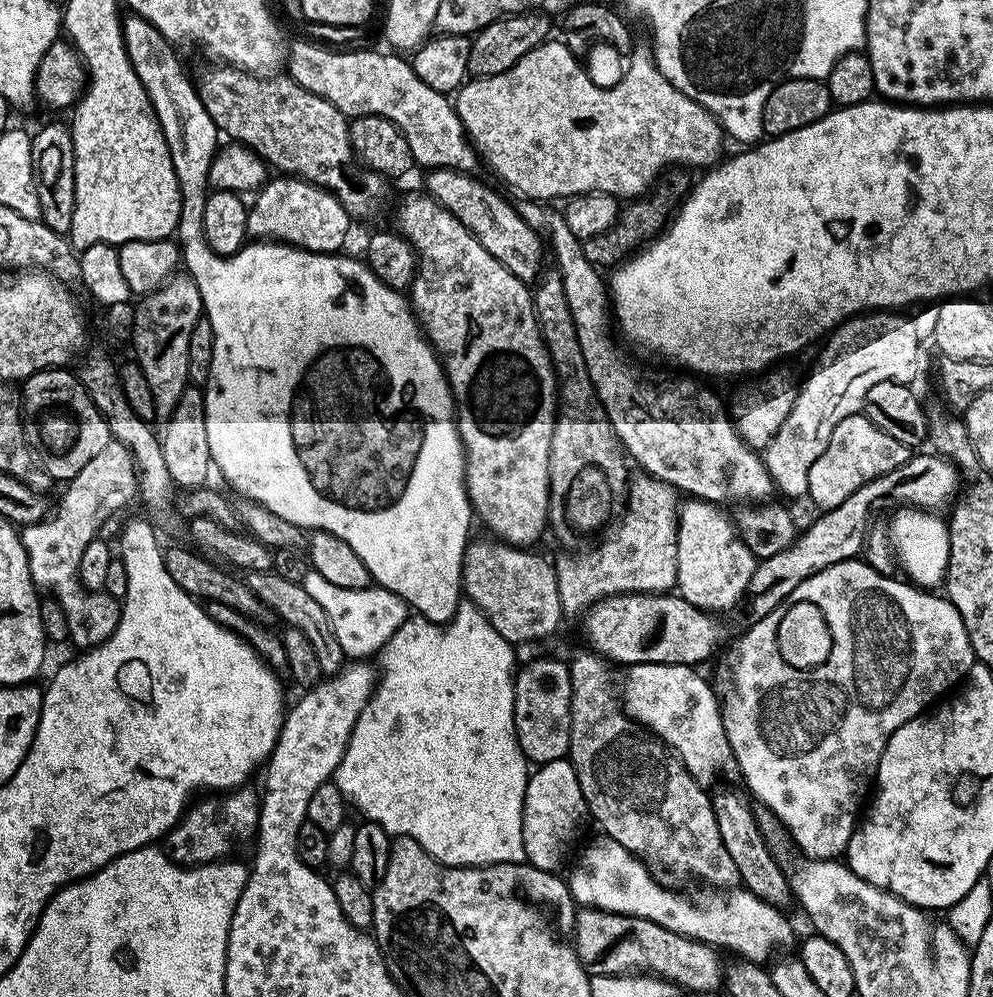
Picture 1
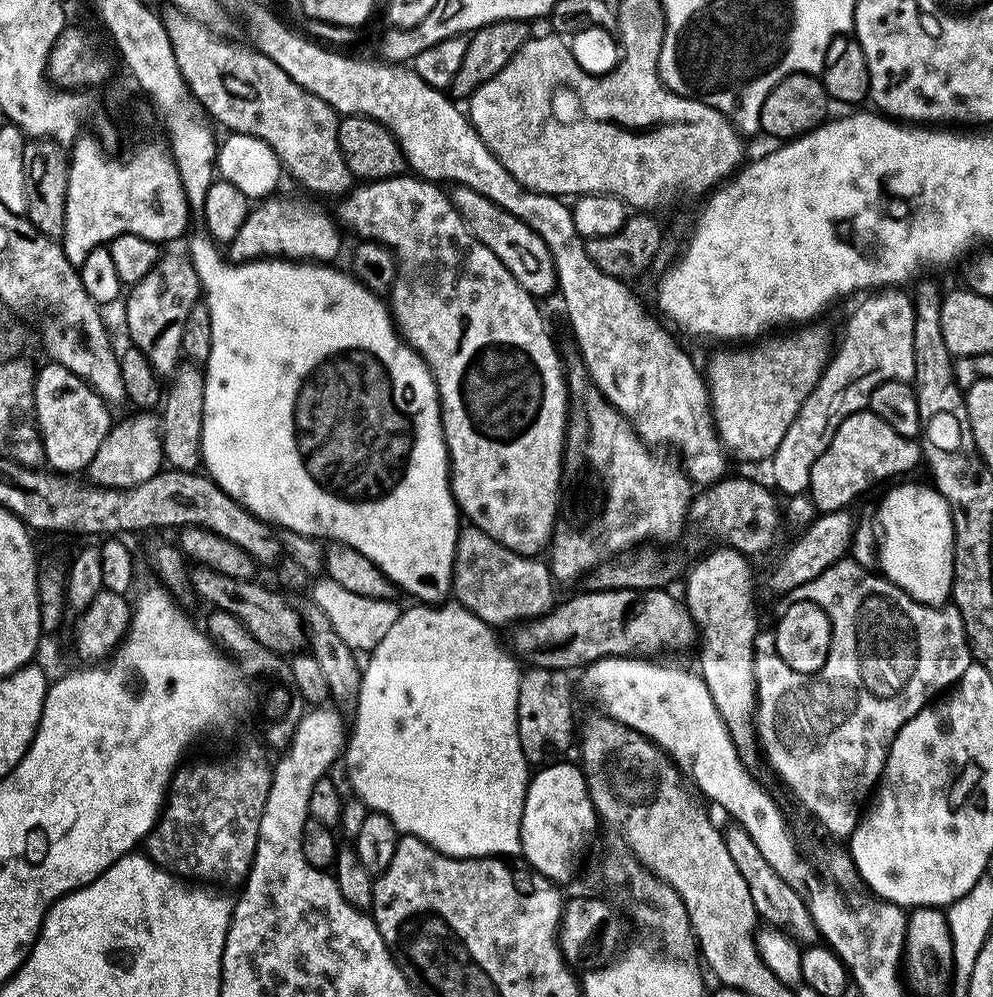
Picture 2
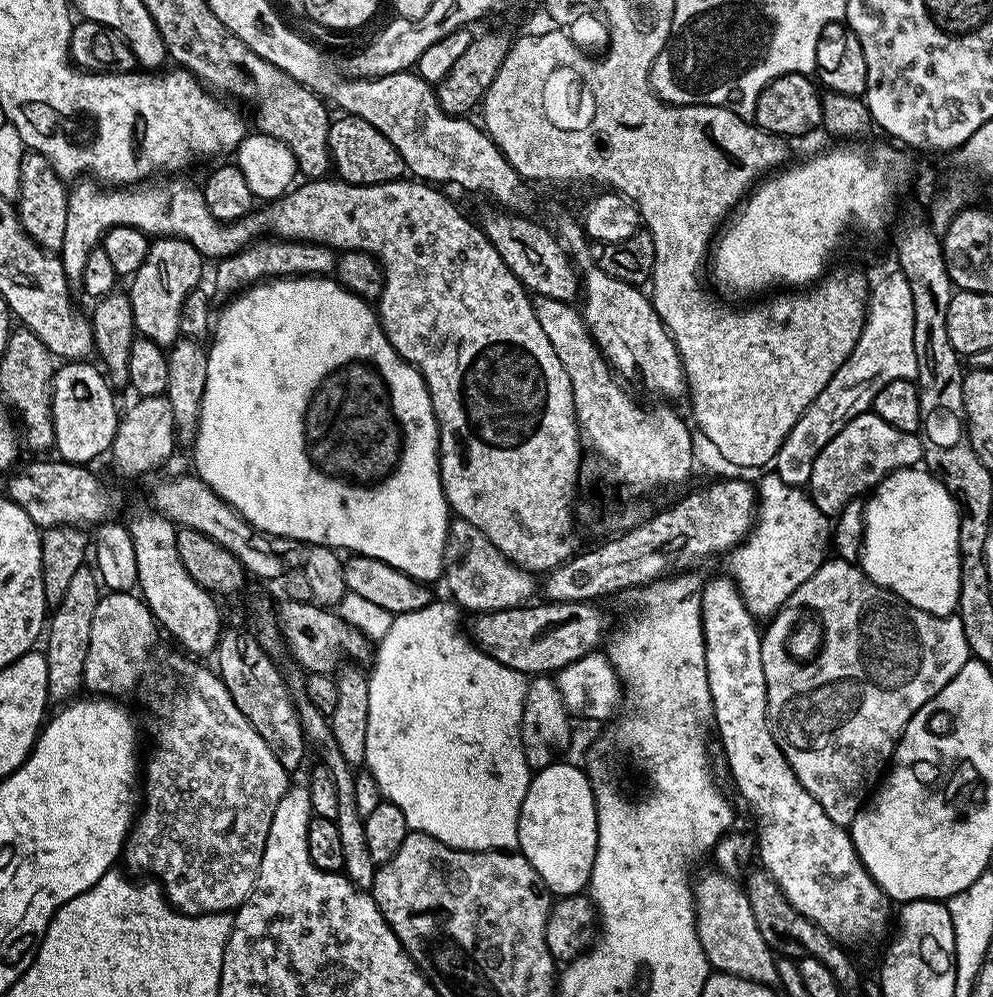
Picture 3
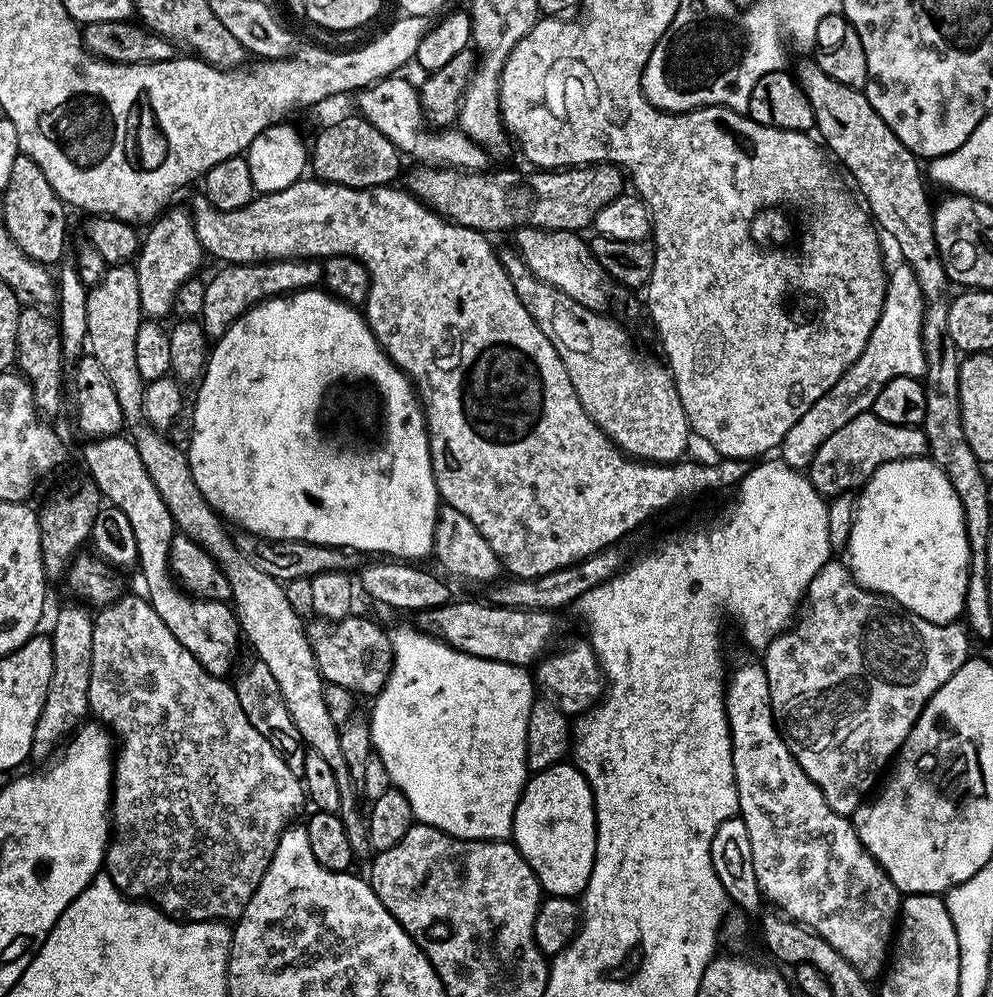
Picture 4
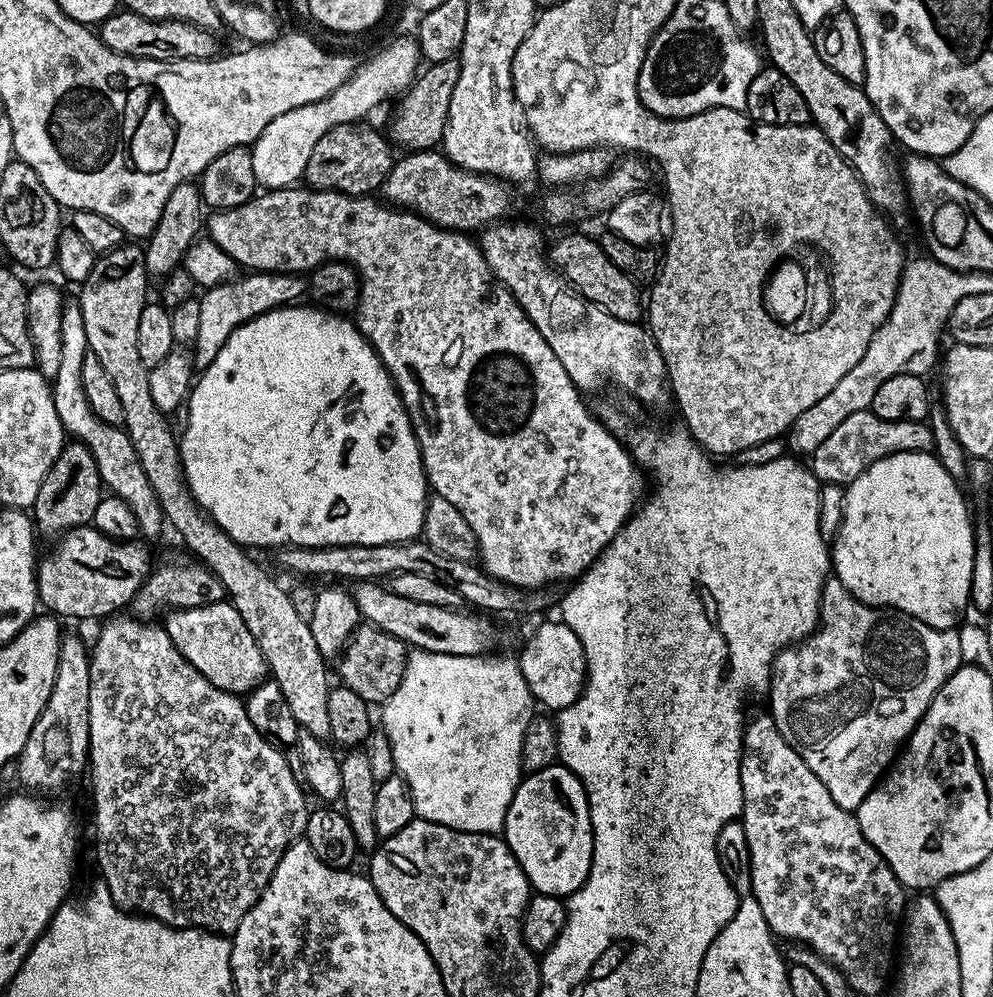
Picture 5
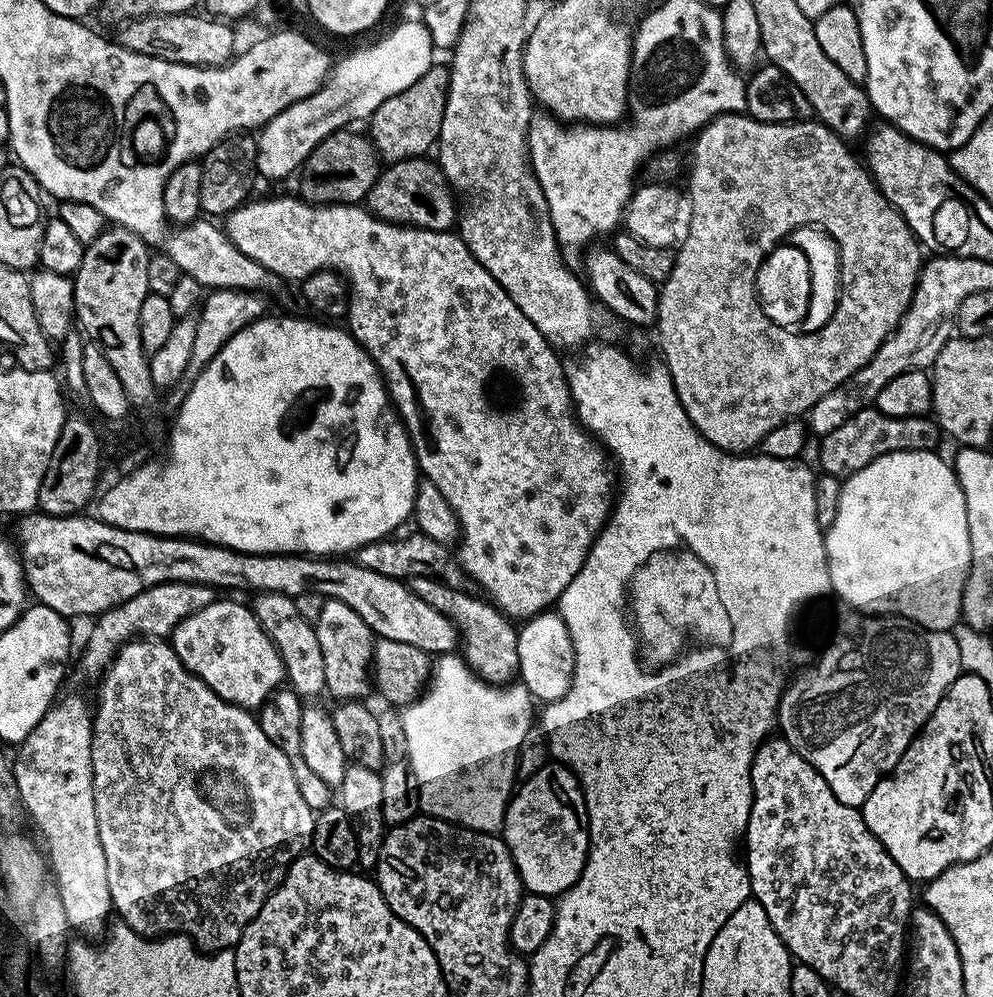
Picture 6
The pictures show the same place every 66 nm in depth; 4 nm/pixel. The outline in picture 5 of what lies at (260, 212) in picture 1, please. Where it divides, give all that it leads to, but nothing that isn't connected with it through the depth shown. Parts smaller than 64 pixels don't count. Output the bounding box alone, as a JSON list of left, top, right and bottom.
[194,272,308,370]

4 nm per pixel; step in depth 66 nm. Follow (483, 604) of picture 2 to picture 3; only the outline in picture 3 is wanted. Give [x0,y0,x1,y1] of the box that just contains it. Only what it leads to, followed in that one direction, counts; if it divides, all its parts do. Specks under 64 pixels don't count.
[442,517,538,614]

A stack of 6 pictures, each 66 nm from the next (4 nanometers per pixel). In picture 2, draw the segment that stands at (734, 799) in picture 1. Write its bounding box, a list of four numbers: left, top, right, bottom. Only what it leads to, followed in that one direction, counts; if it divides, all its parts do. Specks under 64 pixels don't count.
[723,827,821,946]

